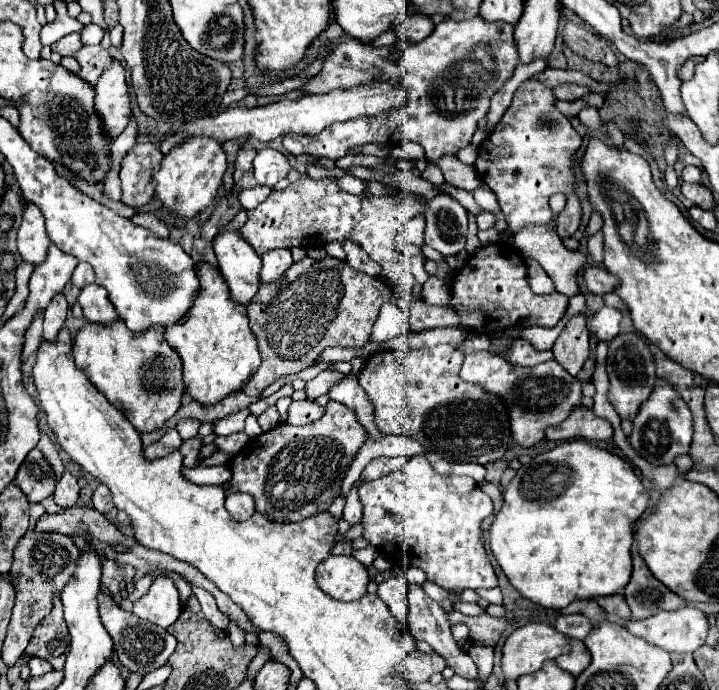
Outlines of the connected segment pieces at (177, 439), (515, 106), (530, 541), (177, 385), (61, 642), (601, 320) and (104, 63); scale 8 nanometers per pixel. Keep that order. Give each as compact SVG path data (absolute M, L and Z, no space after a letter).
M173 428L173 430L169 430L159 442L151 444L149 448L145 448L143 454L145 454L147 460L157 460L157 458L163 458L163 456L167 456L167 454L179 450L179 446L181 446L181 436L179 436L179 432Z
M525 80L507 108L495 130L479 144L479 158L475 170L479 178L495 192L499 206L509 222L509 230L517 232L529 224L543 224L553 218L549 208L549 196L563 192L567 204L557 216L557 234L569 238L581 224L581 204L577 198L577 182L573 176L573 154L579 150L583 138L571 126L565 114L555 108L553 90L537 80Z
M571 440L565 443L559 444L552 450L544 452L544 455L538 455L533 460L533 464L541 463L551 464L567 464L571 468L571 480L569 480L569 474L555 474L555 472L543 472L539 468L525 468L519 472L517 478L513 478L509 482L509 486L505 488L505 502L503 502L503 508L499 510L493 526L491 526L491 552L495 556L495 560L499 562L499 566L503 568L503 572L507 574L509 582L529 600L533 600L535 604L539 606L547 606L547 608L553 608L553 610L561 610L565 606L569 606L571 602L575 600L593 600L593 598L599 598L599 596L611 596L619 590L623 590L627 584L629 584L629 578L631 578L631 570L633 570L633 564L631 564L631 544L633 544L633 532L635 532L635 524L637 520L643 516L643 512L649 508L649 494L647 494L647 488L643 486L643 482L639 480L639 476L635 474L635 470L623 460L619 458L617 454L611 454L599 446L595 446L586 440Z
M97 284L85 286L79 294L79 304L87 324L75 334L73 358L77 368L83 370L99 392L103 392L103 396L125 414L137 432L143 434L159 430L181 406L181 358L167 344L161 328L153 326L147 332L131 332L123 320L117 320L119 316L105 288Z
M55 596L53 600L51 614L45 616L39 626L35 626L33 638L25 652L29 656L39 656L43 660L49 660L49 664L55 670L63 668L69 652L69 632L63 618L59 596Z
M603 306L599 312L595 312L593 318L587 320L589 330L593 330L599 340L613 340L619 334L619 324L621 324L621 312L617 308Z
M97 44L97 46L81 46L81 50L77 52L75 58L77 58L79 66L81 66L79 76L85 82L89 82L91 86L95 86L95 82L99 80L103 70L111 64L111 56L101 44Z

